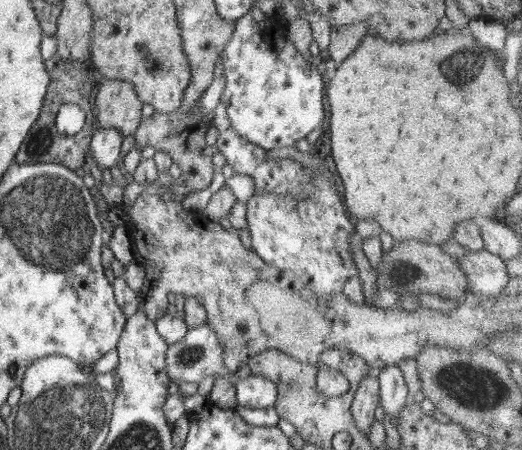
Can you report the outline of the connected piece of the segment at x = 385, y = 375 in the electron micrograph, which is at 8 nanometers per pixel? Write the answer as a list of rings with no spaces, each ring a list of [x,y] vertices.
[[[389,365],[375,372],[379,383],[379,404],[385,413],[395,419],[404,409],[408,399],[408,387],[398,366]]]

